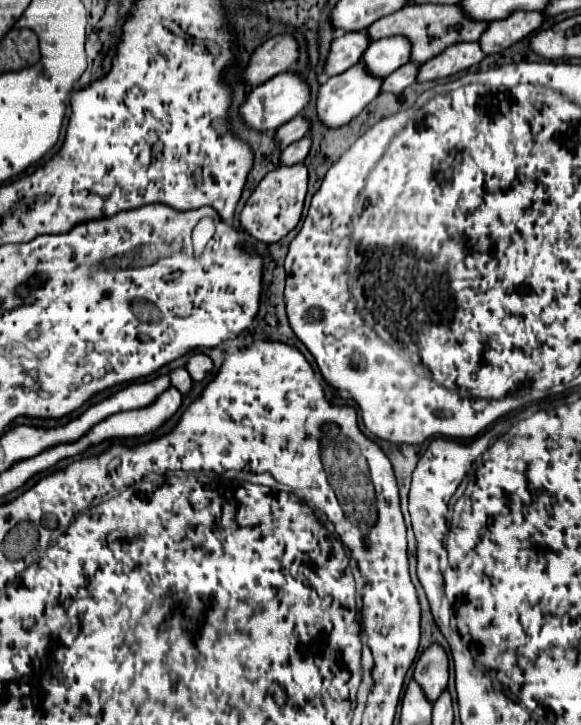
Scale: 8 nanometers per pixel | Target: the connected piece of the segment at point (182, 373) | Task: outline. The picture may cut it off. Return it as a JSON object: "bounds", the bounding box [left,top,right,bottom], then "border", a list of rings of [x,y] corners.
{"bounds":[169,369,193,395],"border":[[[175,369],[175,371],[171,371],[169,377],[171,377],[171,383],[173,383],[173,385],[183,393],[183,395],[187,395],[187,393],[191,391],[193,381],[191,381],[187,369]]]}

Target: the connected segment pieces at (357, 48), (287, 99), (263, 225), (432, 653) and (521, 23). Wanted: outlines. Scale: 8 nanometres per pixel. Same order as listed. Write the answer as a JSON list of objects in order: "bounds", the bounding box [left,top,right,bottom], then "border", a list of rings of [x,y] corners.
[{"bounds":[325,31,371,75],"border":[[[367,31],[339,33],[329,51],[329,61],[325,67],[327,75],[339,75],[339,73],[347,71],[349,67],[353,67],[355,63],[359,63],[363,49],[367,49],[369,43],[371,43],[371,39],[367,39]]]},{"bounds":[241,71,311,131],"border":[[[287,71],[287,73],[279,73],[273,79],[265,81],[263,85],[255,87],[245,105],[241,107],[241,115],[245,119],[247,125],[259,129],[259,131],[267,131],[267,129],[279,129],[283,123],[287,123],[291,117],[297,117],[309,103],[311,99],[311,89],[307,85],[307,81],[295,73],[295,71]]]},{"bounds":[241,163,309,243],"border":[[[303,163],[289,167],[281,165],[271,173],[267,173],[263,181],[255,187],[253,195],[249,197],[249,201],[241,211],[241,225],[245,233],[249,233],[251,237],[263,243],[275,243],[283,239],[301,219],[301,211],[307,195],[307,181],[309,181],[309,173]]]},{"bounds":[415,643,449,701],"border":[[[439,643],[429,645],[415,663],[415,679],[423,687],[429,701],[435,701],[447,687],[449,679],[449,657]]]},{"bounds":[479,11,545,55],"border":[[[515,11],[507,19],[491,21],[487,31],[479,39],[481,49],[487,55],[499,53],[511,47],[513,43],[529,37],[531,33],[535,33],[543,25],[543,21],[545,21],[545,15],[537,11]]]}]

